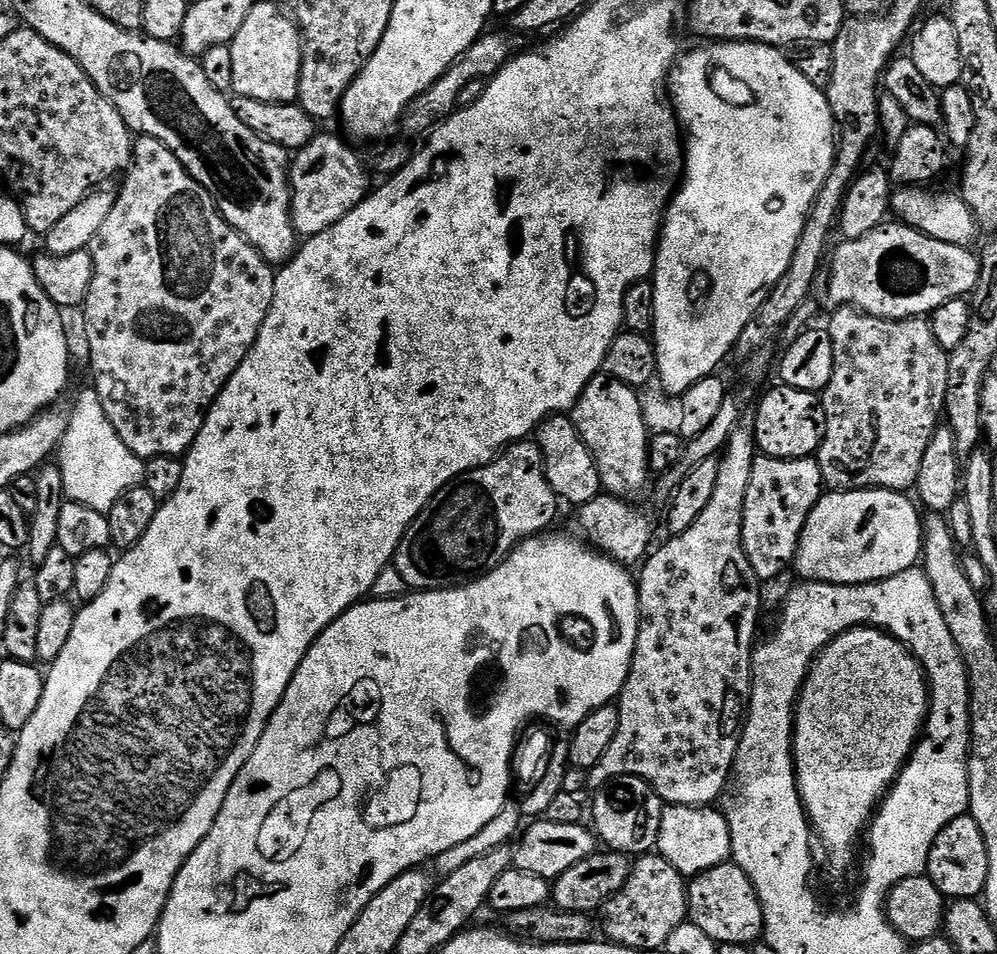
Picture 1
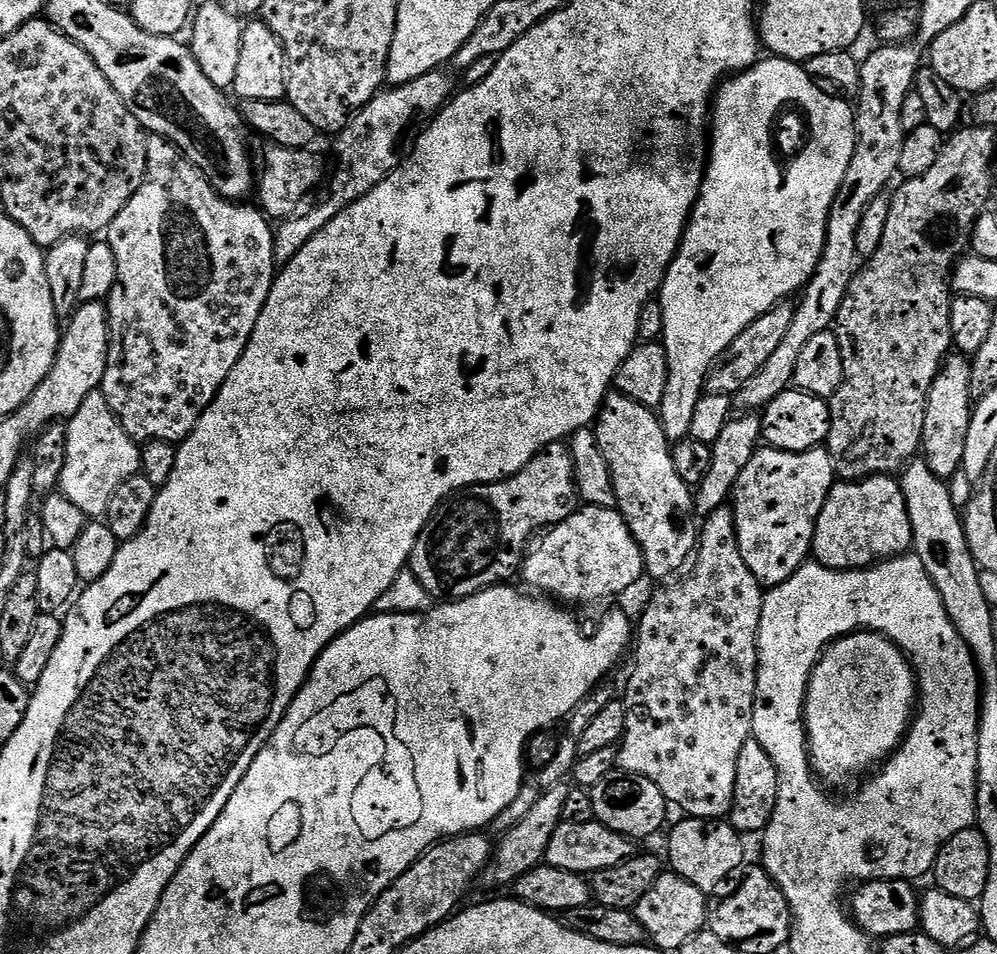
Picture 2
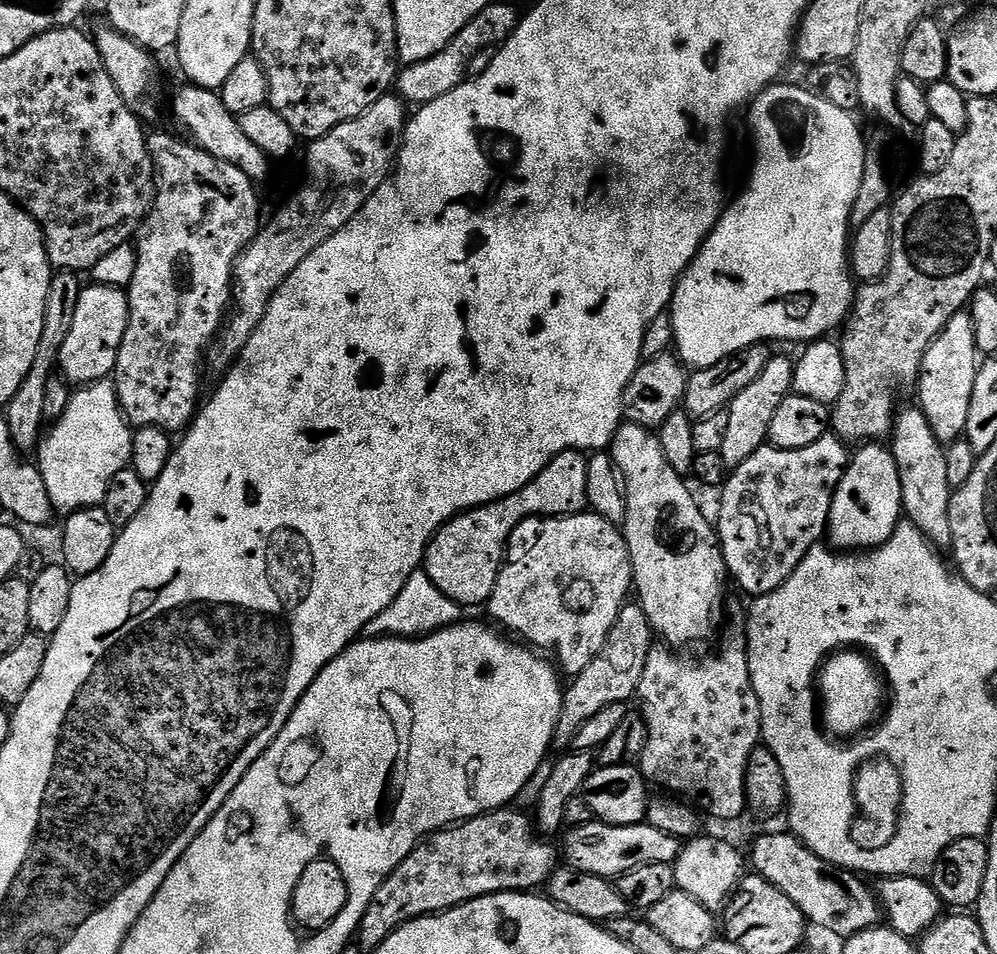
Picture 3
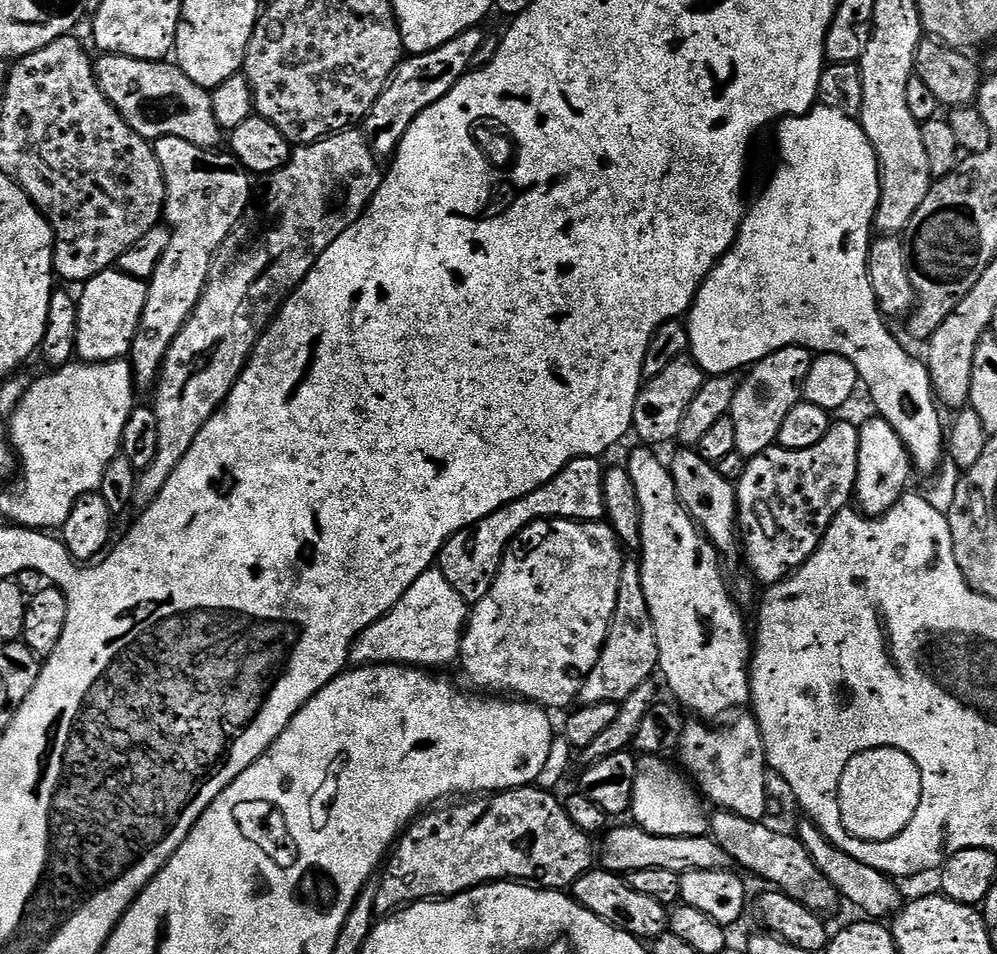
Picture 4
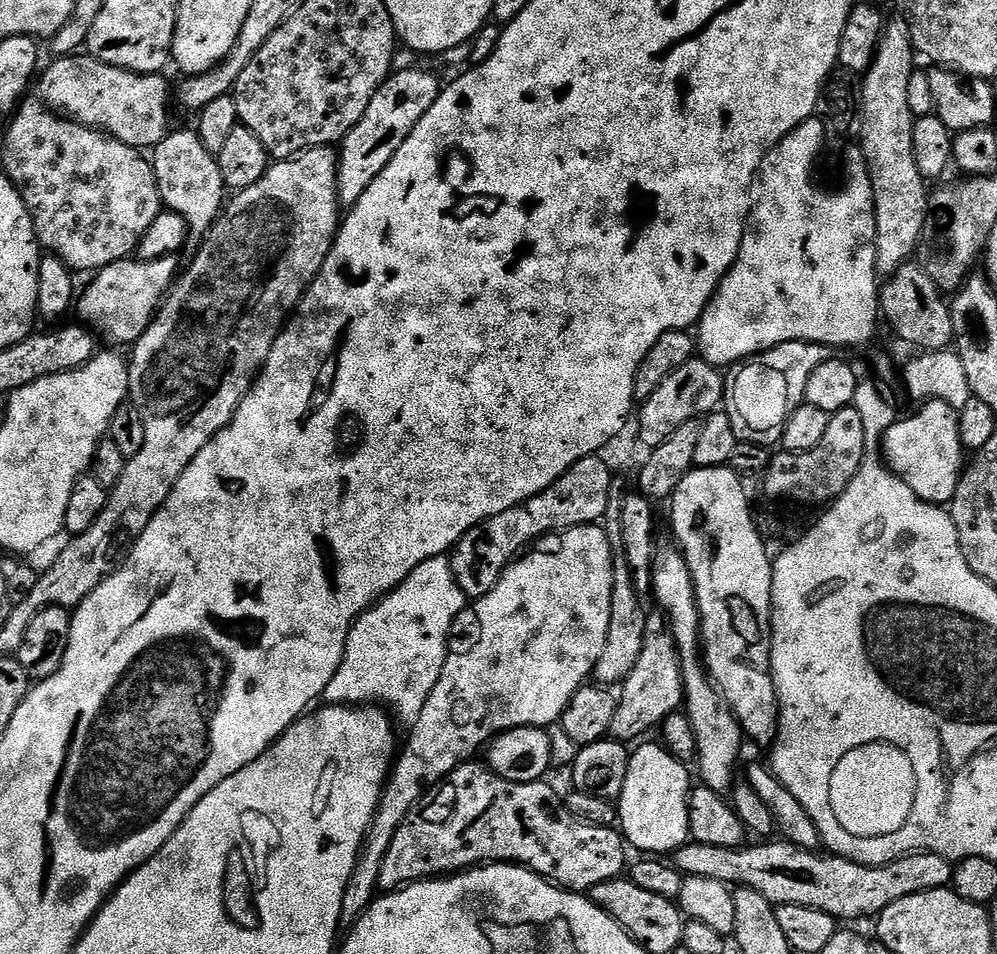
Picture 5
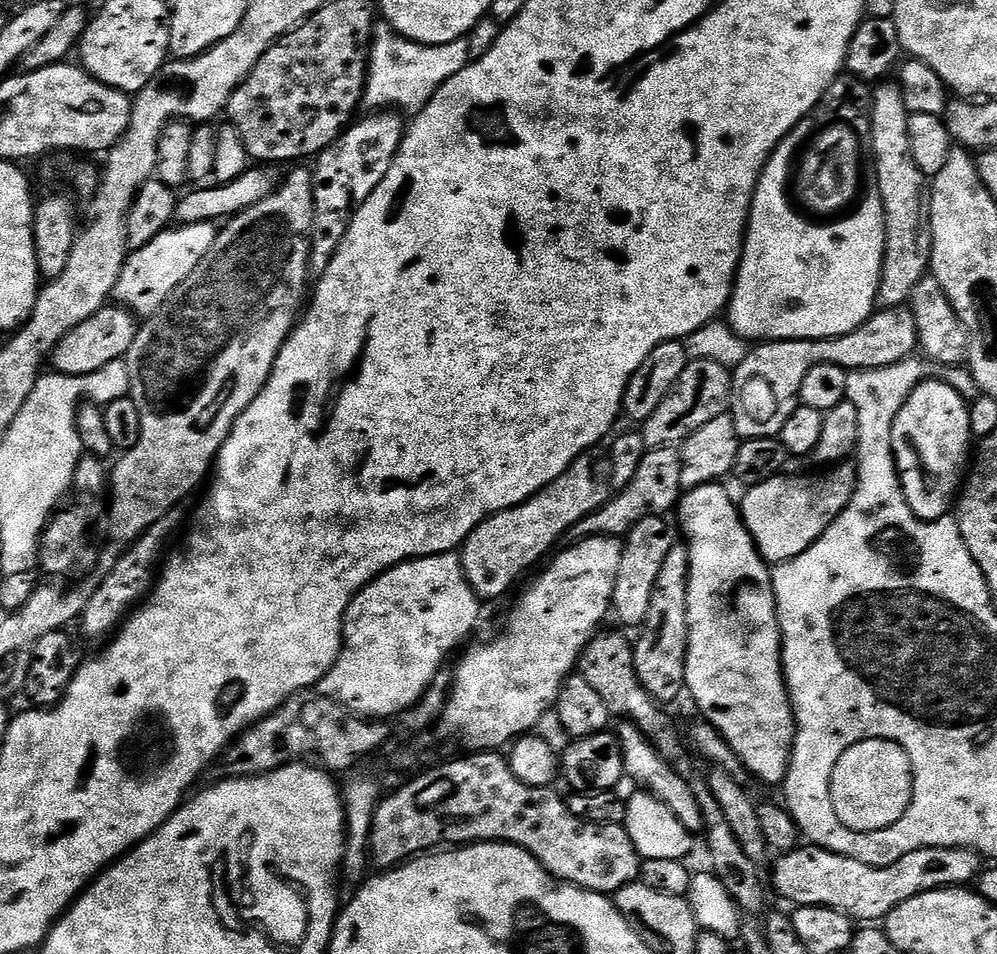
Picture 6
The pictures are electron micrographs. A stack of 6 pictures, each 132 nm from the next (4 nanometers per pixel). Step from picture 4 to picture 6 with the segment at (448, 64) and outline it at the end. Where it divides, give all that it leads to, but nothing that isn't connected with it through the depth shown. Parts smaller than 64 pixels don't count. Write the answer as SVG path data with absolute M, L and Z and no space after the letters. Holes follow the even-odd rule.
M380 110L368 114L365 120L357 119L344 129L331 146L315 157L314 164L314 208L315 222L310 233L312 253L308 255L311 271L322 274L330 266L354 214L374 194L378 182L390 170L392 159L404 140L406 120L399 111ZM404 119L404 120L403 120ZM360 120L360 121L359 121Z

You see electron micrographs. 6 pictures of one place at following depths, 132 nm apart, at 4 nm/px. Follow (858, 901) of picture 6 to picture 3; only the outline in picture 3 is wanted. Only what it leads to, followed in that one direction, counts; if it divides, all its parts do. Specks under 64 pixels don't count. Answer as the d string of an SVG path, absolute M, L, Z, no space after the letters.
M593 819L586 826L568 828L566 834L568 837L564 840L564 848L562 844L562 856L568 859L565 860L567 867L610 881L615 881L616 877L630 870L638 870L638 866L675 865L682 847L681 837L666 834L647 822L634 826L614 826Z

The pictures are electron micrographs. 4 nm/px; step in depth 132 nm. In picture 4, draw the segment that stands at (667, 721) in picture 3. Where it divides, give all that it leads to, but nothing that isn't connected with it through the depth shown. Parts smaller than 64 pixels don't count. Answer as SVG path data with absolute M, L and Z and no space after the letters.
M755 715L739 716L725 728L716 728L720 726L713 726L708 722L685 723L678 747L679 767L699 789L703 799L713 800L717 809L733 812L742 818L763 821L770 797L768 759Z

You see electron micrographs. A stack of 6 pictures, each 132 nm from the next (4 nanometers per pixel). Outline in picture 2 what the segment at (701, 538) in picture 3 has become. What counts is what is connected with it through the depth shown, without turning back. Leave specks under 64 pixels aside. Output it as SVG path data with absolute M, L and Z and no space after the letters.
M612 390L600 408L594 431L610 466L616 508L642 550L647 575L660 580L656 582L675 577L675 572L693 559L698 524L694 519L693 489L674 470L672 444L662 430L659 415Z

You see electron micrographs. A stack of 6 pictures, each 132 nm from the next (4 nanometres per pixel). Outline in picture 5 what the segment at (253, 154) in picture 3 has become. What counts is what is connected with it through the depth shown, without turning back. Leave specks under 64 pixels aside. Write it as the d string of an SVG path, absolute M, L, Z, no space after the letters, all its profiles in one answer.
M73 54L61 56L51 61L53 64L39 77L39 99L43 100L49 108L65 117L71 118L78 124L84 124L88 128L99 128L107 132L109 136L126 142L131 148L151 150L164 141L164 137L170 131L168 125L168 96L170 100L170 88L160 74L141 74L127 72L121 68L110 66L106 62L96 60L87 54Z

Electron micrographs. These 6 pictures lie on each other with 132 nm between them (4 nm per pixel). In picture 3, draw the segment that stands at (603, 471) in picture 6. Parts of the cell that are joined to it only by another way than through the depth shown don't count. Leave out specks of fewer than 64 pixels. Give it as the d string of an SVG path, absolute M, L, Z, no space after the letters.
M577 450L563 452L554 457L522 490L510 494L501 500L483 504L481 508L471 508L468 512L452 517L444 524L424 552L422 570L450 598L461 606L467 604L487 605L496 585L501 568L505 567L504 551L508 548L508 539L516 532L516 527L531 516L555 518L558 516L576 516L588 508L586 494L586 474L588 456Z

